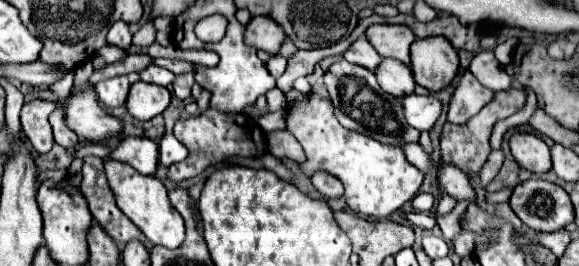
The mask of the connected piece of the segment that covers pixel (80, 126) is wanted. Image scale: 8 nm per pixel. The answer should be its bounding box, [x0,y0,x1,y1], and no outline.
[66,88,124,144]

